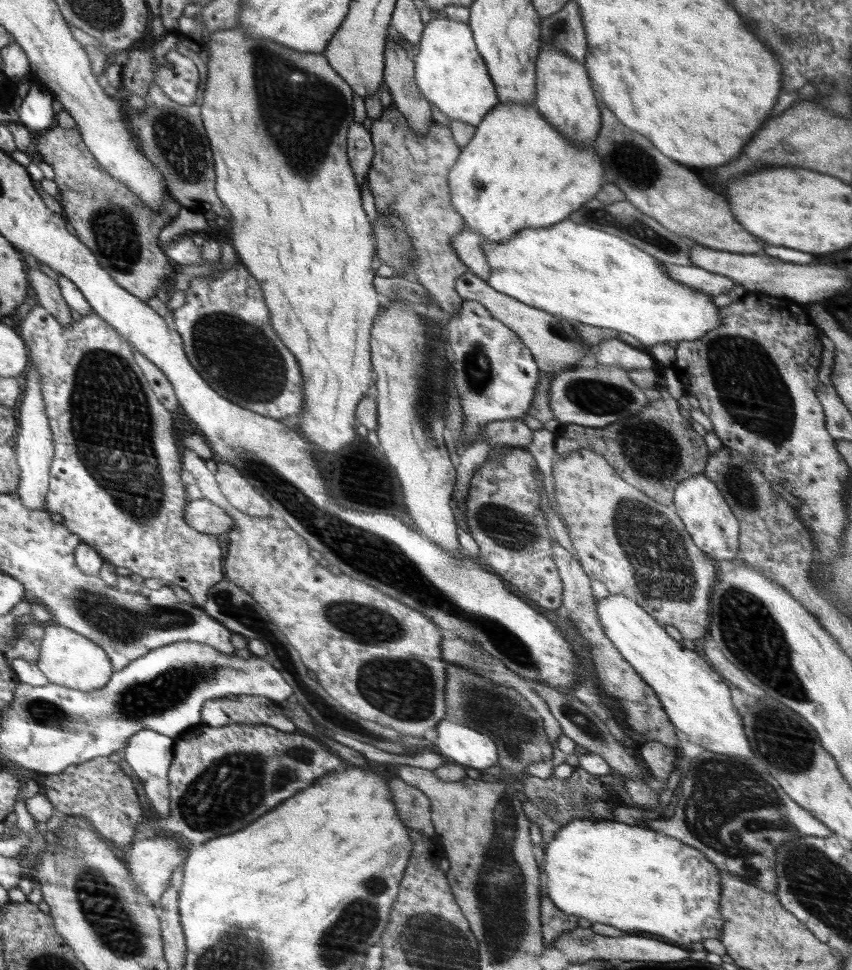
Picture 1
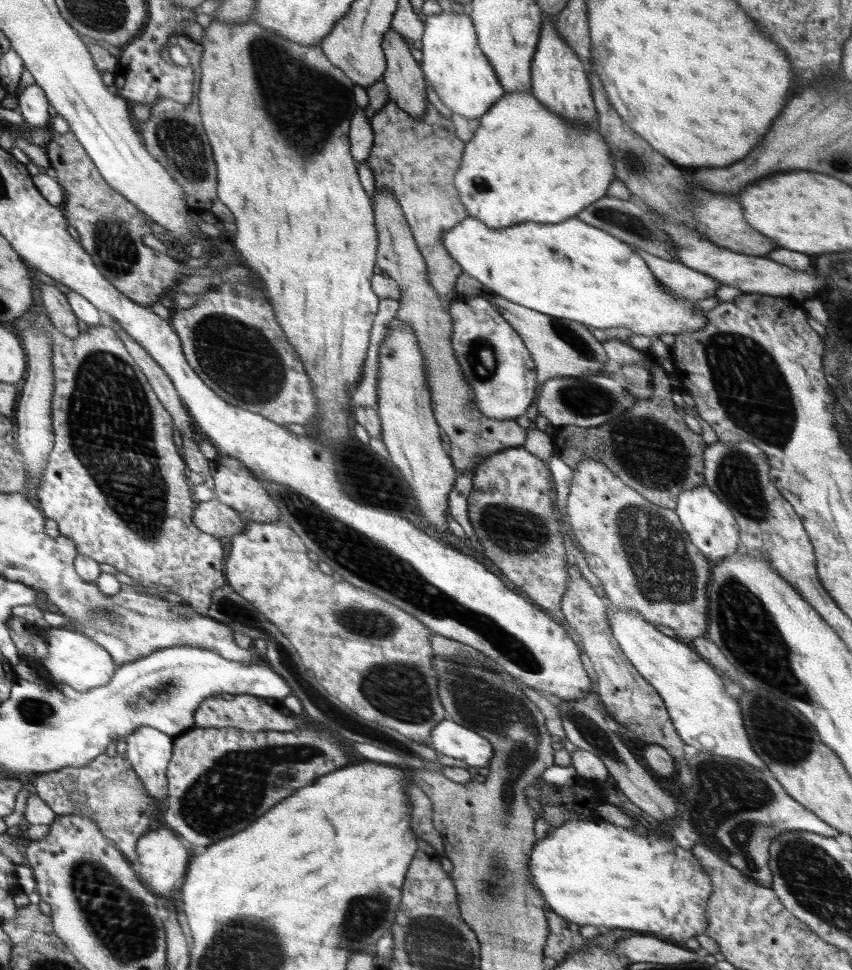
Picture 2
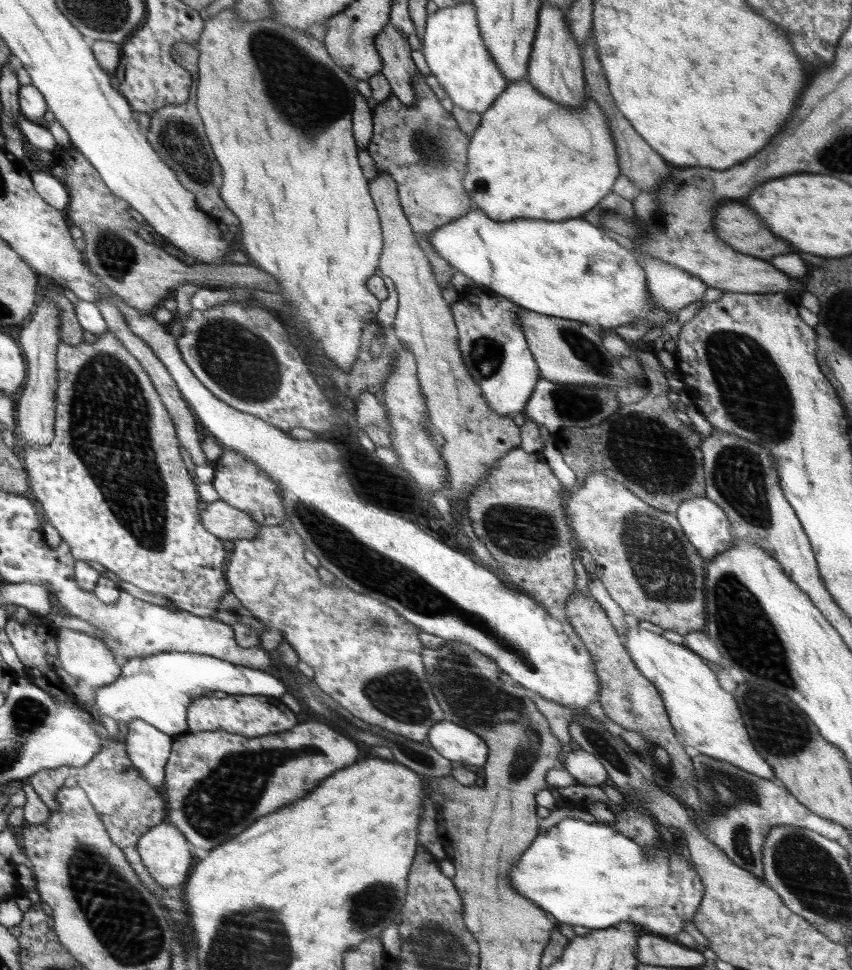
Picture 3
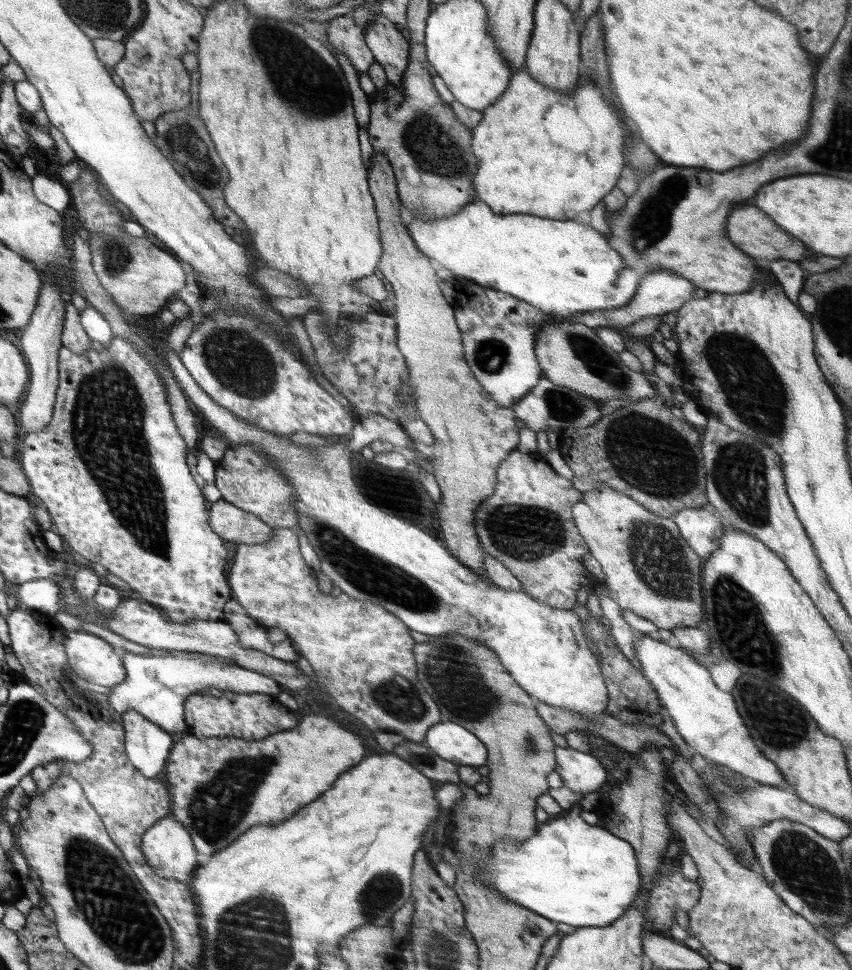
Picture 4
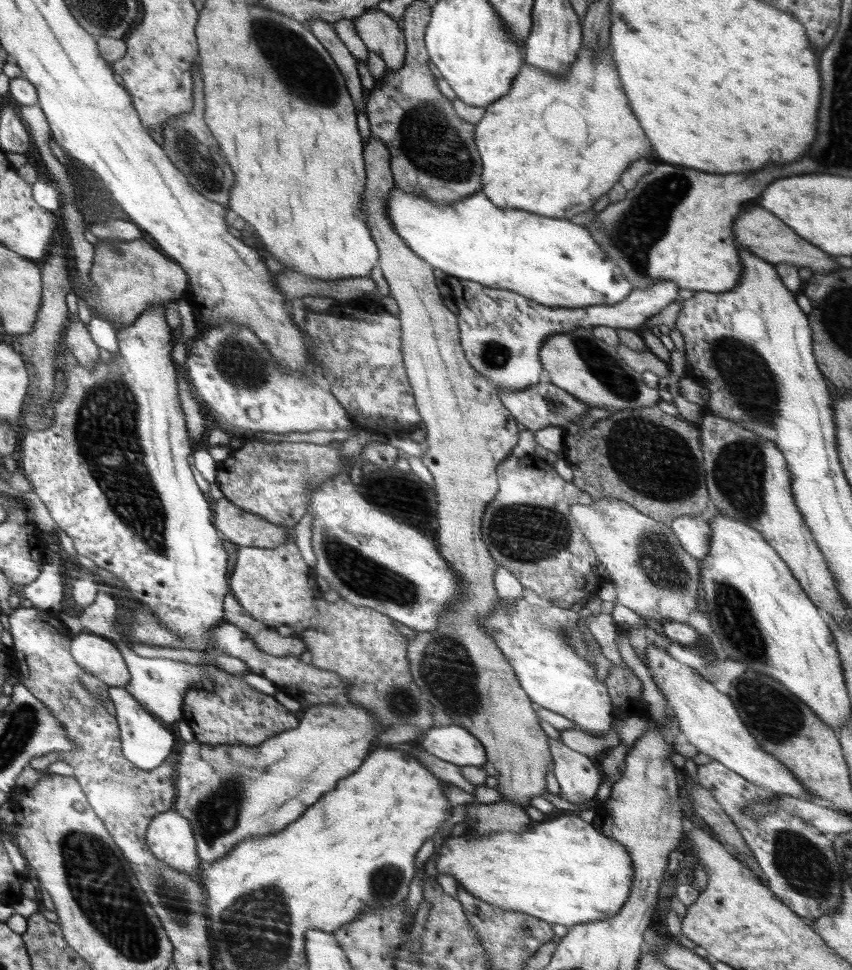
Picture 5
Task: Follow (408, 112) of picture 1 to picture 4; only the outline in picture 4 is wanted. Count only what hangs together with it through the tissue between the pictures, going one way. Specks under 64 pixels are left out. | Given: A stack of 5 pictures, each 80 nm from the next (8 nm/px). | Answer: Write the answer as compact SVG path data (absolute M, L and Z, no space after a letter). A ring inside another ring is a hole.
M382 14L365 30L365 42L373 51L374 58L383 66L387 79L401 89L402 77L408 69L408 42Z

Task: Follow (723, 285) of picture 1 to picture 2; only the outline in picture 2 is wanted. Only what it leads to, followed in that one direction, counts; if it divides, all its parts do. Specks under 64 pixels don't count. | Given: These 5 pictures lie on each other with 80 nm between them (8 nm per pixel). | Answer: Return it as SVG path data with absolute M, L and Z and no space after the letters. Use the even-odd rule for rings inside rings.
M636 246L630 248L644 258L644 262L650 266L650 272L660 281L660 285L664 285L667 292L678 298L704 300L715 296L716 289L722 286L722 283L714 281L712 277L698 273L698 270L692 270L678 261L654 256L644 250L638 250Z

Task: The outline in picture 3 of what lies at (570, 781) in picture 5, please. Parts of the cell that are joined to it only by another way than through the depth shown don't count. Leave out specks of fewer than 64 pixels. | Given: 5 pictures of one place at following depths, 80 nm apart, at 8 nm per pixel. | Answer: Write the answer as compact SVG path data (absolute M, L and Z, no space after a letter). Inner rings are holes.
M584 750L571 751L564 754L564 764L562 767L574 777L577 784L582 786L599 786L608 780L606 769L598 761L598 758Z

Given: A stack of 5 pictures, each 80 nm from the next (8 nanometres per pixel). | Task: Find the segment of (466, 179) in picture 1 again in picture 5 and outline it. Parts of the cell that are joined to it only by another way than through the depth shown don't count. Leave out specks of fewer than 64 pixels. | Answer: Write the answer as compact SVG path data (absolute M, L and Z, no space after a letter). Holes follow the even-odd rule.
M610 44L606 45L605 49L598 54L586 50L587 48L582 48L569 73L566 73L563 77L555 77L545 70L540 70L531 64L525 63L515 76L510 90L492 104L485 106L484 116L475 124L475 143L479 155L482 156L482 166L484 166L481 174L480 192L484 193L489 201L494 203L494 206L498 206L502 210L522 210L534 212L534 214L544 214L544 216L550 216L550 218L576 216L584 210L591 210L590 206L593 206L597 199L603 194L607 194L612 186L619 182L622 173L633 162L639 161L641 158L644 159L644 156L646 156L644 152L648 152L652 148L650 142L646 140L638 120L634 118L634 114L630 110L630 104L626 102L626 98L622 94L618 74L616 74L616 68L614 68L614 61L612 60Z

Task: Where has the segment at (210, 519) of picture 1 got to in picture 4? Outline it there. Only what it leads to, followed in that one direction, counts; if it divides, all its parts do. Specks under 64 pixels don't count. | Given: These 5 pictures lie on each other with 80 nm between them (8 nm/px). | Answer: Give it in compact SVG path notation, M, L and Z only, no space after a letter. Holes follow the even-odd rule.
M222 498L212 503L209 518L214 532L227 541L262 544L273 537L273 527Z

